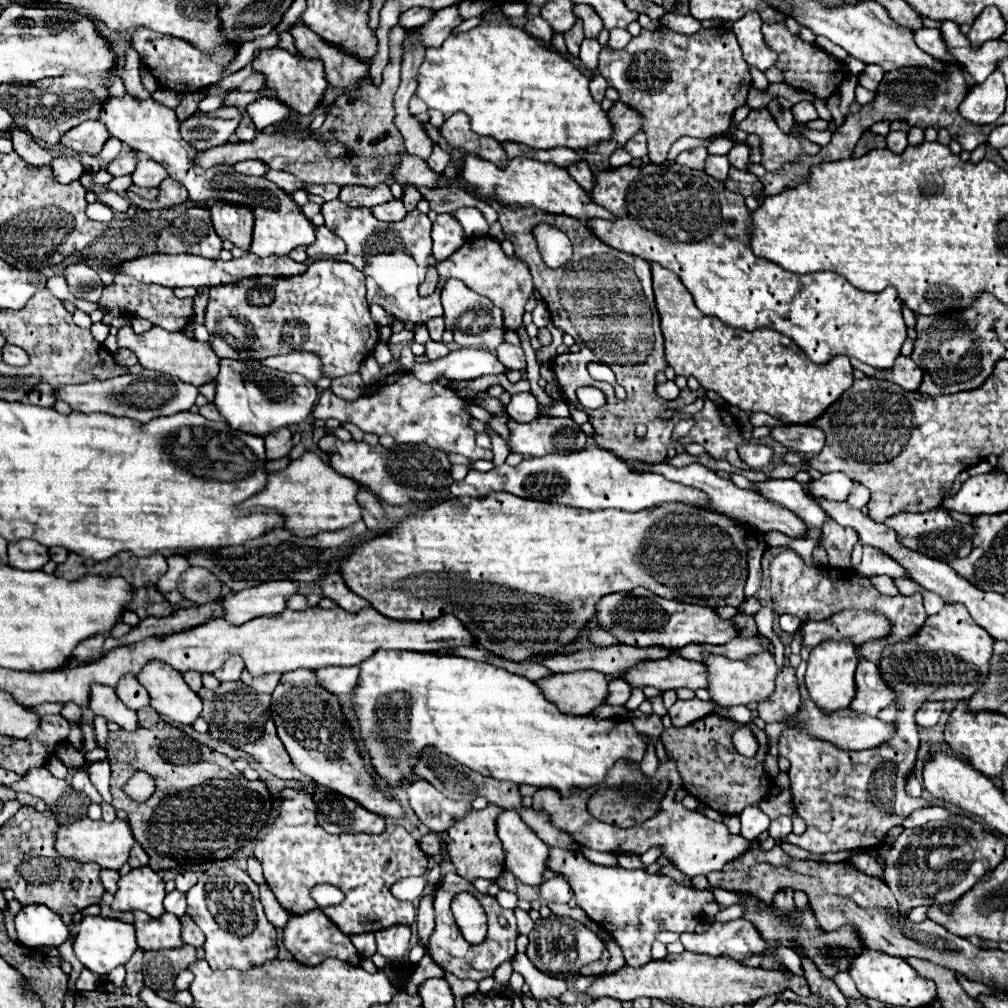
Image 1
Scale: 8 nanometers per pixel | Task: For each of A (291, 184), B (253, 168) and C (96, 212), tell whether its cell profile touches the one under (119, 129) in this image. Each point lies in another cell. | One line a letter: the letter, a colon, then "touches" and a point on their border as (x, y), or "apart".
A: touches (277, 185)
B: touches (245, 174)
C: apart

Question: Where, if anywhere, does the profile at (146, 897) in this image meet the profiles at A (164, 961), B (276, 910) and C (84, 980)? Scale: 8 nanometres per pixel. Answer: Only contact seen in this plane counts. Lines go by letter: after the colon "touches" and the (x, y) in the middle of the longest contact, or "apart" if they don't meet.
A: apart
B: apart
C: apart

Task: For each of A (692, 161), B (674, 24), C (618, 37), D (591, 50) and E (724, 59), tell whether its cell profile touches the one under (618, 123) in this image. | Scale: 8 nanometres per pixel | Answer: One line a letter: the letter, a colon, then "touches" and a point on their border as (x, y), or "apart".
A: apart
B: apart
C: apart
D: apart
E: touches (635, 111)

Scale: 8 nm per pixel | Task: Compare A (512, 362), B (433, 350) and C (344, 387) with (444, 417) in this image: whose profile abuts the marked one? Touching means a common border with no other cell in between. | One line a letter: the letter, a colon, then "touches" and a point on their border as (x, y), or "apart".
A: apart
B: apart
C: touches (343, 398)

